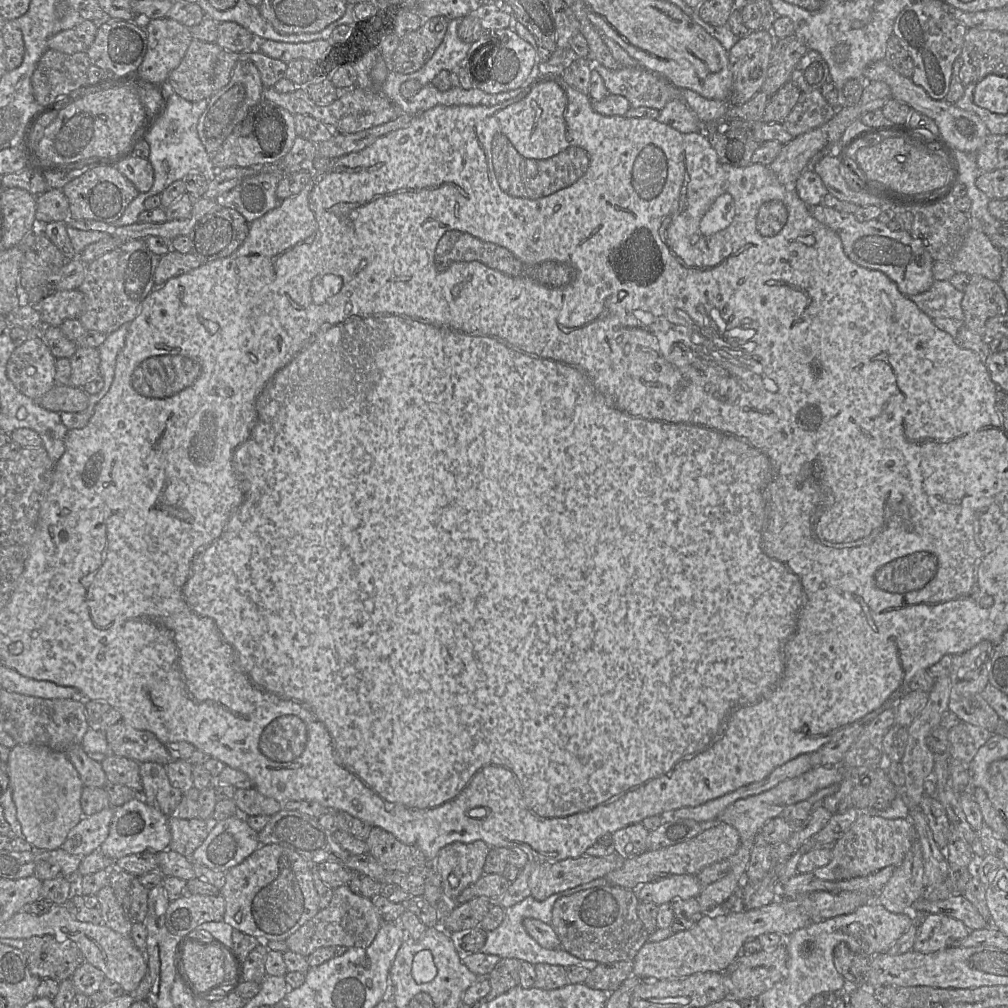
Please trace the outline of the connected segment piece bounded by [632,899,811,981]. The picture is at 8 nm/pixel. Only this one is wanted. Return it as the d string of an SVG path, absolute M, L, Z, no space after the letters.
M776 899L757 909L707 912L688 930L673 933L659 942L646 942L633 961L632 974L643 981L653 981L682 978L698 972L725 972L742 953L743 945L749 939L765 933L778 933L785 939L811 923L807 914L788 911L786 902L787 899Z

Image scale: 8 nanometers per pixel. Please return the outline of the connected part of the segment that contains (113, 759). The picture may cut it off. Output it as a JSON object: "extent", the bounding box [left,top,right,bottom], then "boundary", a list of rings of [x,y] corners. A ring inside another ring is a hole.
{"extent":[100,753,142,796],"boundary":[[[108,753],[100,764],[108,782],[127,786],[141,796],[142,782],[138,762]]]}

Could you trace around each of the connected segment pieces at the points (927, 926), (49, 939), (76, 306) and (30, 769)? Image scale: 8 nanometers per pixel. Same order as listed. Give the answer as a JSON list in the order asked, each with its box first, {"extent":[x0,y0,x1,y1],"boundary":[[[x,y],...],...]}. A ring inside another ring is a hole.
[{"extent":[913,914,970,953],"boundary":[[[925,914],[919,926],[913,950],[932,953],[943,950],[952,942],[966,938],[970,930],[960,920],[943,914]]]},{"extent":[22,935,86,983],"boundary":[[[52,935],[26,939],[22,952],[34,975],[57,983],[70,979],[76,969],[86,962],[75,942],[56,939]]]},{"extent":[37,289,85,326],"boundary":[[[79,289],[56,291],[45,297],[37,308],[44,326],[57,326],[67,319],[79,318],[85,304],[84,294]]]},{"extent":[6,744,84,850],"boundary":[[[16,744],[6,763],[9,787],[24,838],[34,850],[61,848],[71,829],[83,817],[80,799],[84,785],[75,767],[64,752],[31,744]]]}]

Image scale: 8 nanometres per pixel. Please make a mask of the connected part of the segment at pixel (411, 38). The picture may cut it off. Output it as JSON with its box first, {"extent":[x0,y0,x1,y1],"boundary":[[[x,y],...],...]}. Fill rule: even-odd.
{"extent":[392,16,448,74],"boundary":[[[444,16],[424,19],[419,29],[403,37],[392,58],[393,70],[411,74],[421,69],[442,43],[448,21]]]}

